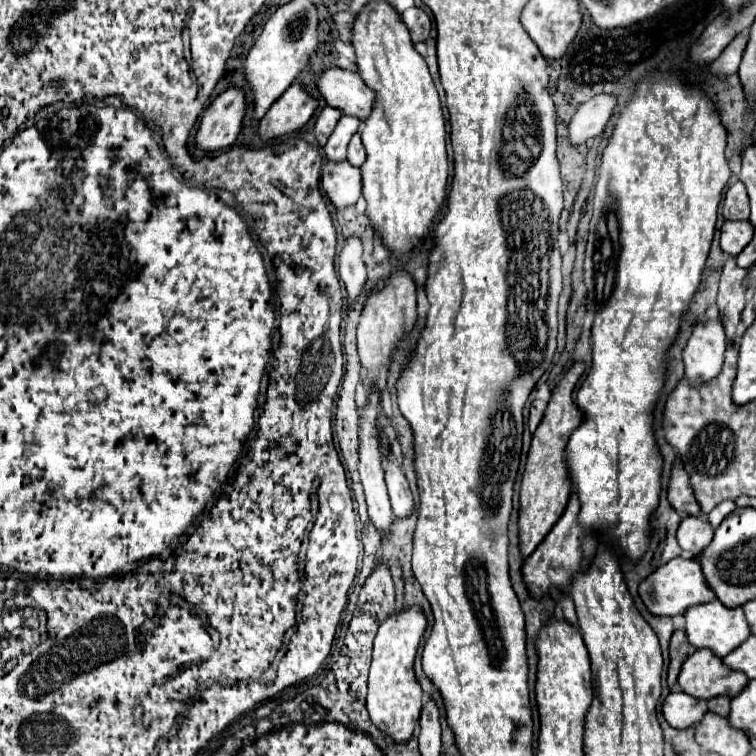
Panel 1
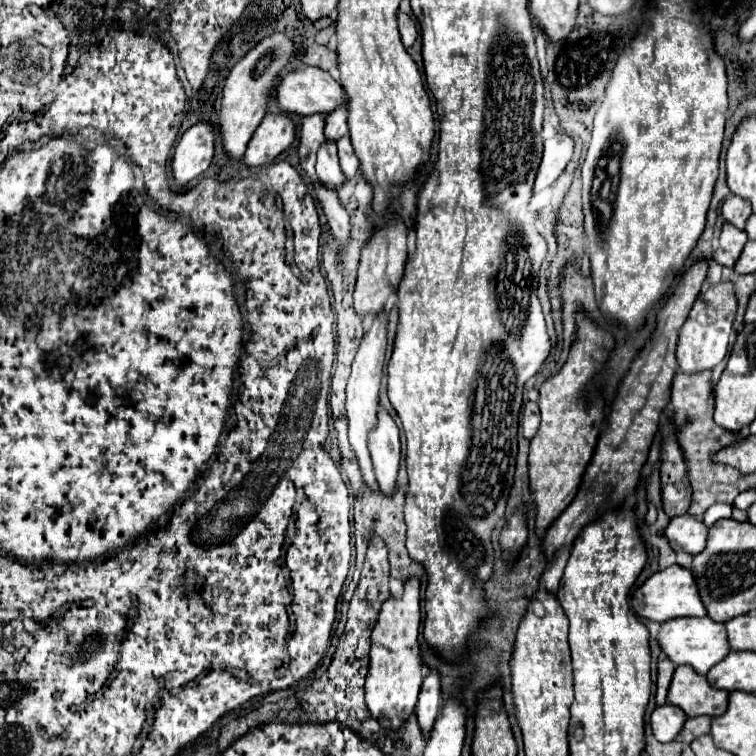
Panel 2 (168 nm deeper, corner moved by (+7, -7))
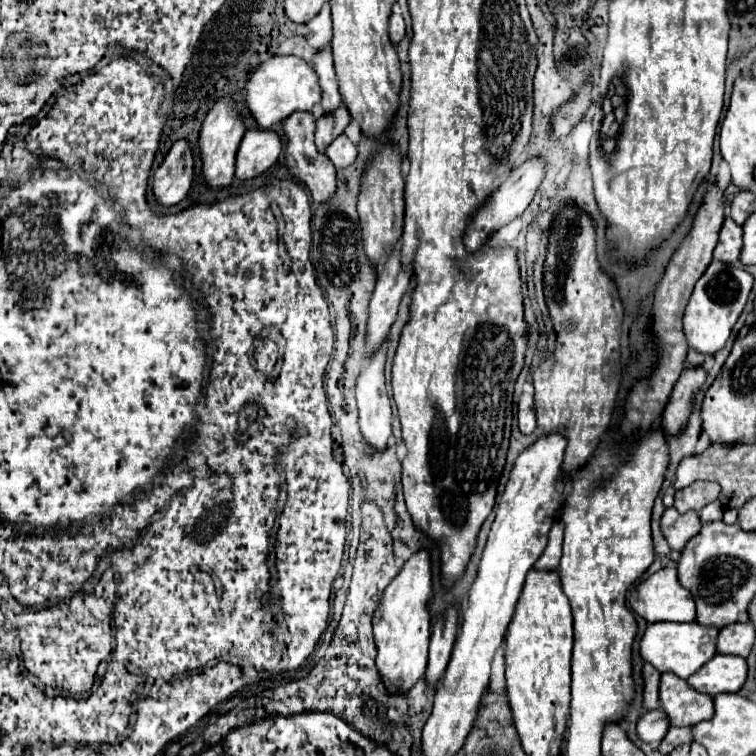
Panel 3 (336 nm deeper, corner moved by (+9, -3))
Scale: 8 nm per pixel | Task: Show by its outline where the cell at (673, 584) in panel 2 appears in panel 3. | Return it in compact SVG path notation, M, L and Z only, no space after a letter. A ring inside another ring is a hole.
M664 567L644 579L640 585L636 585L628 597L628 603L634 613L644 617L648 623L660 623L660 621L674 621L674 623L690 623L696 619L696 607L692 601L692 595L688 589L684 589L678 581L674 567Z

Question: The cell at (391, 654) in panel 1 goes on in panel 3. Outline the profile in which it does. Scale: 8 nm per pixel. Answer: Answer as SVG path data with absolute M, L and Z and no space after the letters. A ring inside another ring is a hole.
M420 549L404 563L404 567L386 587L378 609L374 611L374 641L378 649L376 665L378 665L384 685L392 693L406 693L418 679L422 679L426 671L428 639L430 639L430 609L428 609L430 599L432 599L432 561L430 561L430 553L426 549Z

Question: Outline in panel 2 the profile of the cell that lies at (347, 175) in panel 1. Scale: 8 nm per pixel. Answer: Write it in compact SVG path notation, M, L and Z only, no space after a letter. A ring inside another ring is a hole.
M326 141L322 143L322 147L318 149L318 163L316 163L316 175L318 181L324 187L330 187L332 191L338 191L346 177L340 171L340 163L338 163L338 153L336 153L336 143Z

